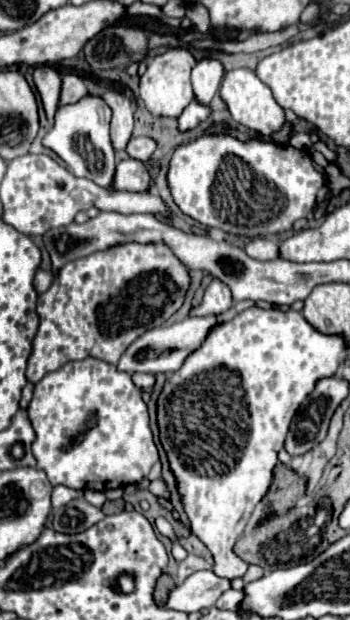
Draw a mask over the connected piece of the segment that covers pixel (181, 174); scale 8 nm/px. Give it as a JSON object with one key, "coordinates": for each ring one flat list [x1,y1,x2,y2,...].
{"coordinates":[[202,135,200,139,180,145,170,161,168,183,180,211,206,227,218,227,230,235,266,237,290,231,294,221,306,217,314,207,316,193,324,185,324,173,314,167,310,151,294,149,270,141,242,143,230,135]]}

